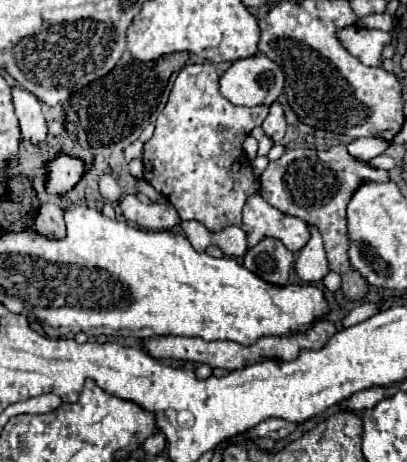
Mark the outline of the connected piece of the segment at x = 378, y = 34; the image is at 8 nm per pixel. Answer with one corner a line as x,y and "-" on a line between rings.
344,28
338,32
340,42
352,56
356,56
366,66
382,66
382,50
390,44
390,34
382,30
364,30
364,28

